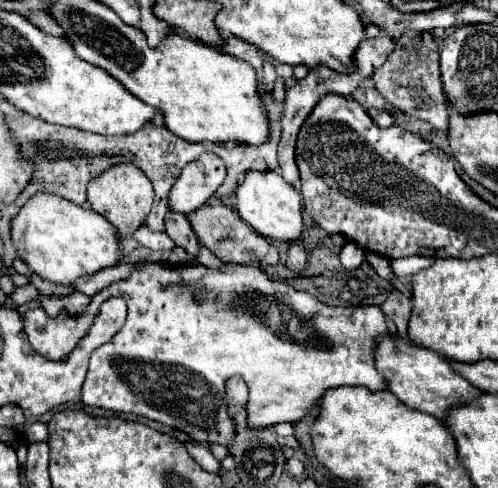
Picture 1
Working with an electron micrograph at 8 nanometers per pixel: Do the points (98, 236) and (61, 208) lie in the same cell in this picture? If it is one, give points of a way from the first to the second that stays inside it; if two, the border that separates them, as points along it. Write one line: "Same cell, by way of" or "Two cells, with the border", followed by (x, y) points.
Same cell, by way of (81, 220)

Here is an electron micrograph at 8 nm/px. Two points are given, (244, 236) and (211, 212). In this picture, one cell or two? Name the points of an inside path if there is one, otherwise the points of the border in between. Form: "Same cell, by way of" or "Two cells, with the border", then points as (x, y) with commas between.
Same cell, by way of (230, 218)

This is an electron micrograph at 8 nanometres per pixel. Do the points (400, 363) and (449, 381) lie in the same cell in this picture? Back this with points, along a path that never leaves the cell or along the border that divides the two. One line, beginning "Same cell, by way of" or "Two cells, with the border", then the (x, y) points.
Same cell, by way of (414, 377)

